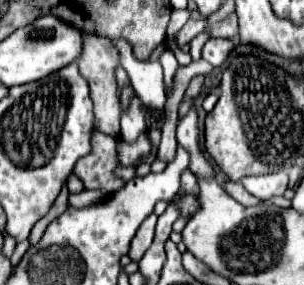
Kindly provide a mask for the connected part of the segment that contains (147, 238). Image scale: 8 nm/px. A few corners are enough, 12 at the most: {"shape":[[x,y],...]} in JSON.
{"shape":[[151,214],[137,230],[129,256],[139,262],[153,242],[157,216]]}

